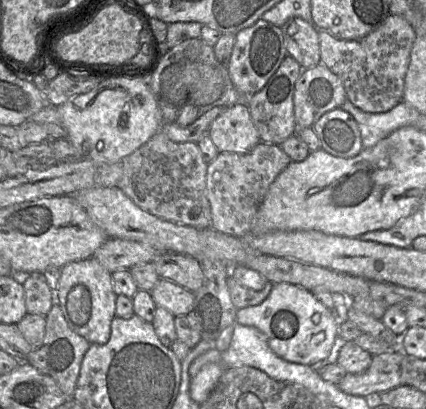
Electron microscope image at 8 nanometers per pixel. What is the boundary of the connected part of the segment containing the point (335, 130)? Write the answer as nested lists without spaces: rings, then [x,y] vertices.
[[[341,107],[323,114],[311,128],[320,141],[321,149],[333,156],[351,158],[363,149],[357,122]]]

